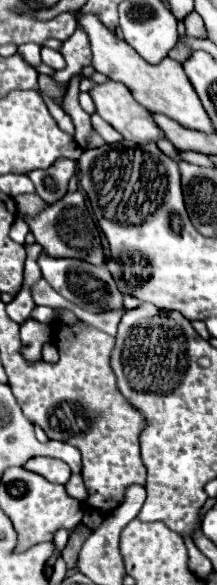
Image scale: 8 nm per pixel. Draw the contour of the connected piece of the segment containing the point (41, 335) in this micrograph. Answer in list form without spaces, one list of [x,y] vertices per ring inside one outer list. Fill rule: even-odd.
[[[28,319],[20,326],[22,354],[28,362],[42,360],[42,346],[51,339],[51,324],[40,324],[34,319]]]

